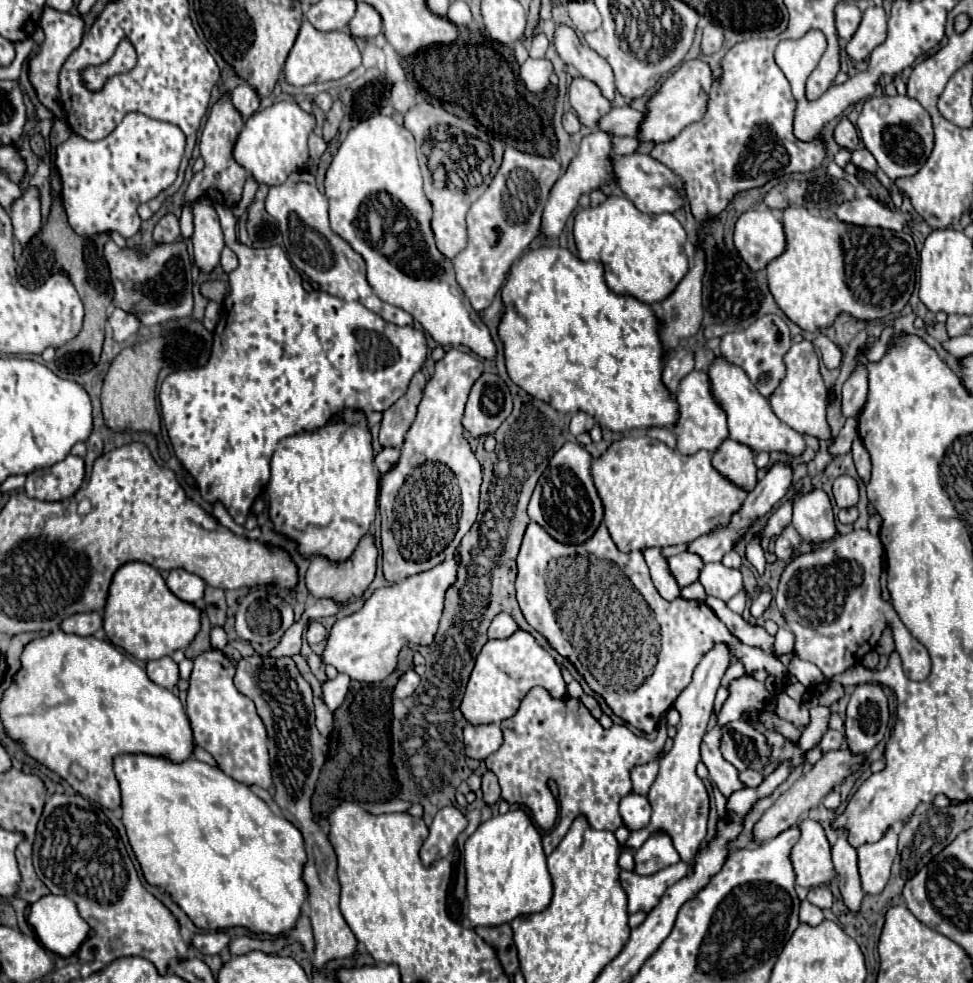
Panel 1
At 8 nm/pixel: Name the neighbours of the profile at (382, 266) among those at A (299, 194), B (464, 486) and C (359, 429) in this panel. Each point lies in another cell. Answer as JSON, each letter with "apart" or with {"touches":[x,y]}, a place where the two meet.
{"A":{"touches":[363,261]},"B":{"touches":[470,350]},"C":"apart"}

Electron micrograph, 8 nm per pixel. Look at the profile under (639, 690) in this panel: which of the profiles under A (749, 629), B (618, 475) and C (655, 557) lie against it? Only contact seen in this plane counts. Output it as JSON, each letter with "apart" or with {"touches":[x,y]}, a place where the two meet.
{"A":{"touches":[734,633]},"B":{"touches":[613,540]},"C":{"touches":[672,600]}}

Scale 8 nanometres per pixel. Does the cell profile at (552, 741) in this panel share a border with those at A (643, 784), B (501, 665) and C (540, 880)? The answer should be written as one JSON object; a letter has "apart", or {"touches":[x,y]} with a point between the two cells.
{"A":{"touches":[635,766]},"B":{"touches":[526,693]},"C":{"touches":[536,826]}}

